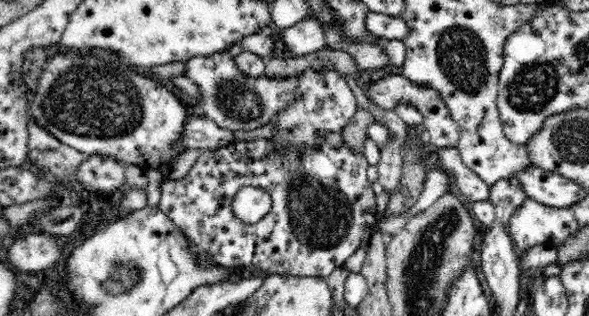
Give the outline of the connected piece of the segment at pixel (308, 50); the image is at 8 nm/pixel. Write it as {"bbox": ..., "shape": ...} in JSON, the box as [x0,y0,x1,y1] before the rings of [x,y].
{"bbox":[282,18,326,58],"shape":[[[306,18],[282,32],[282,42],[292,58],[308,56],[326,48],[324,28],[318,20]]]}

